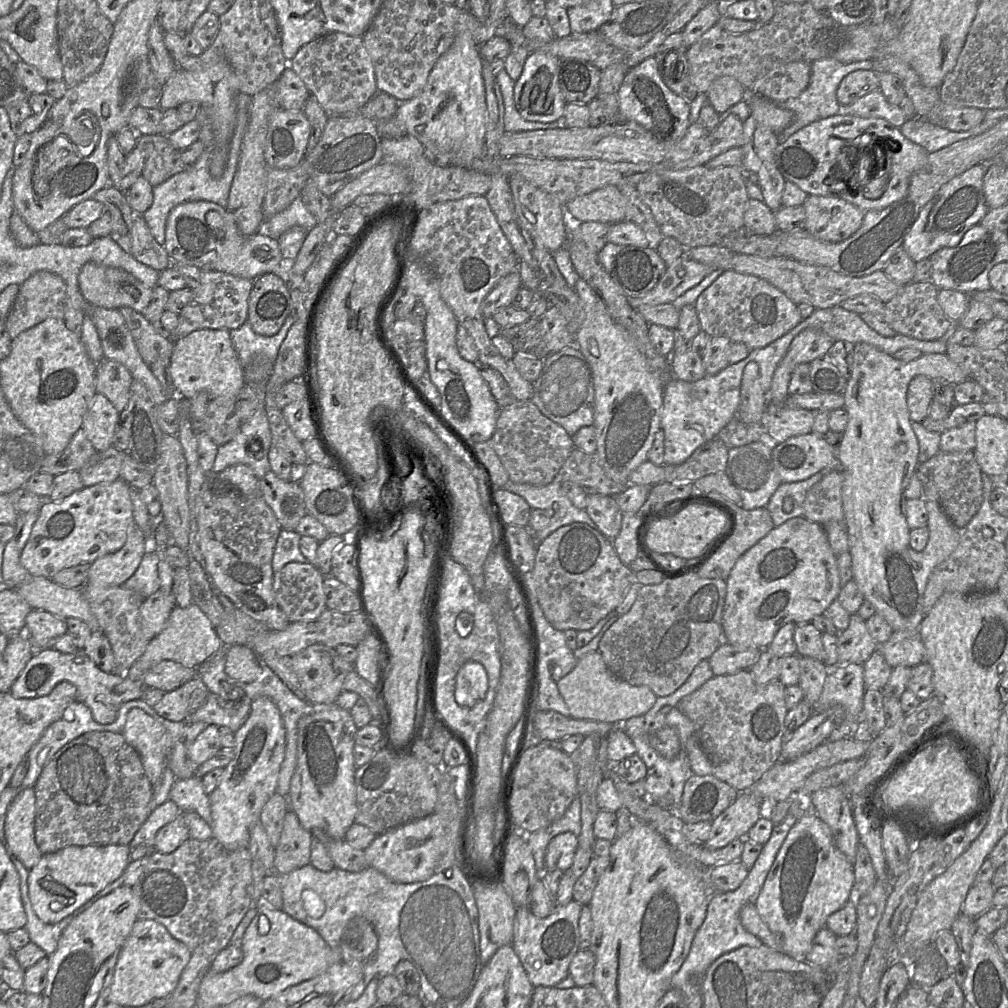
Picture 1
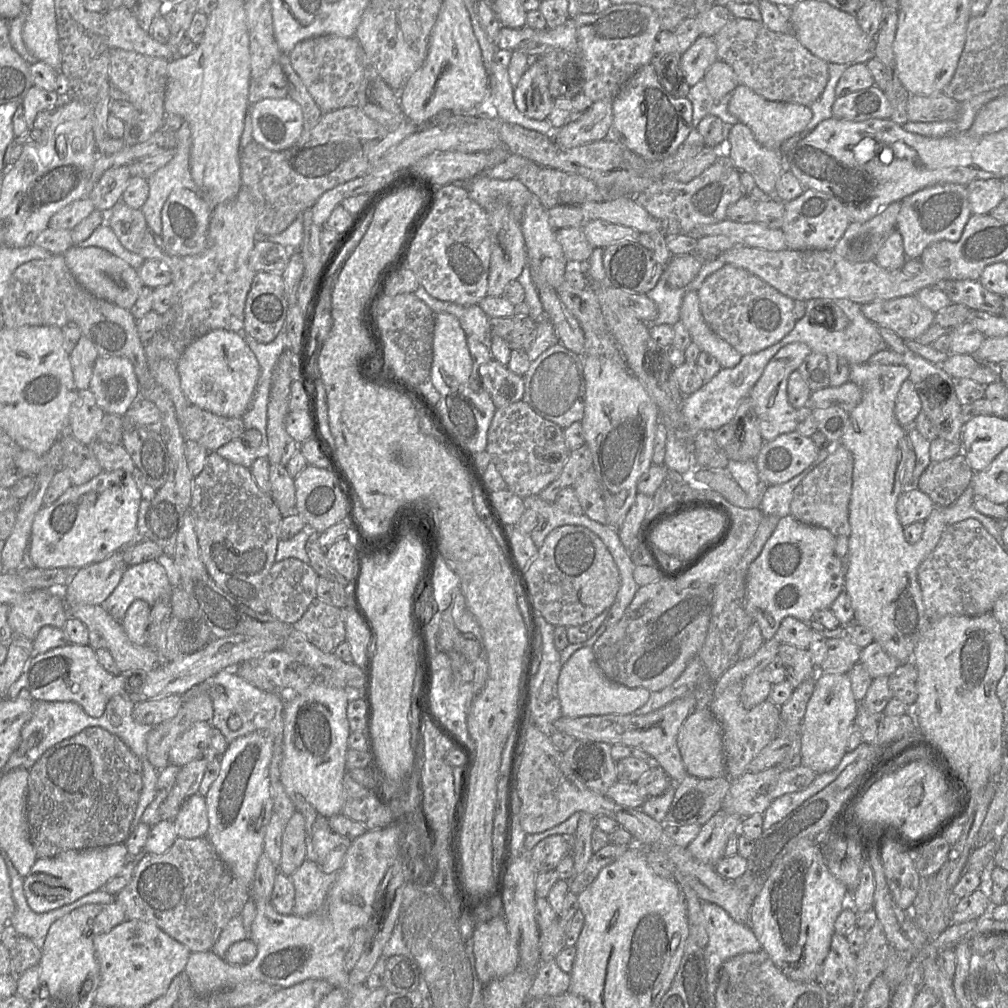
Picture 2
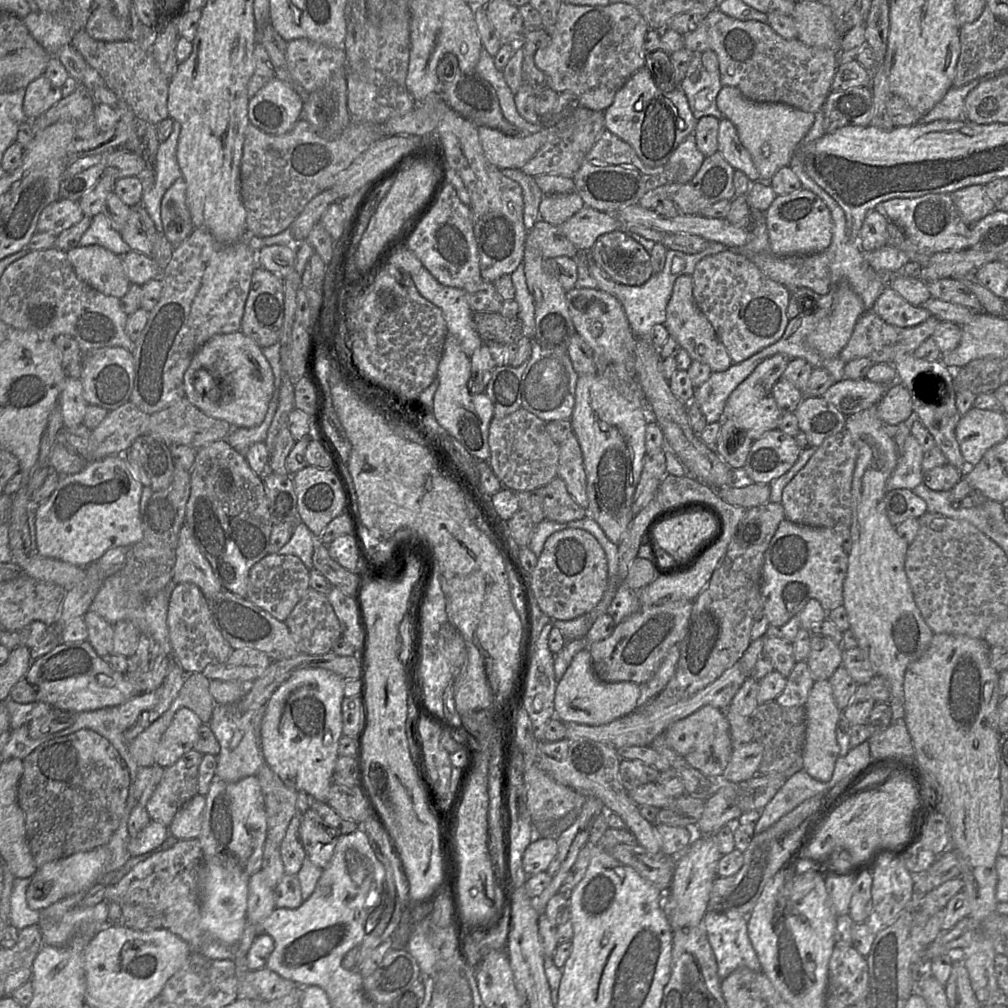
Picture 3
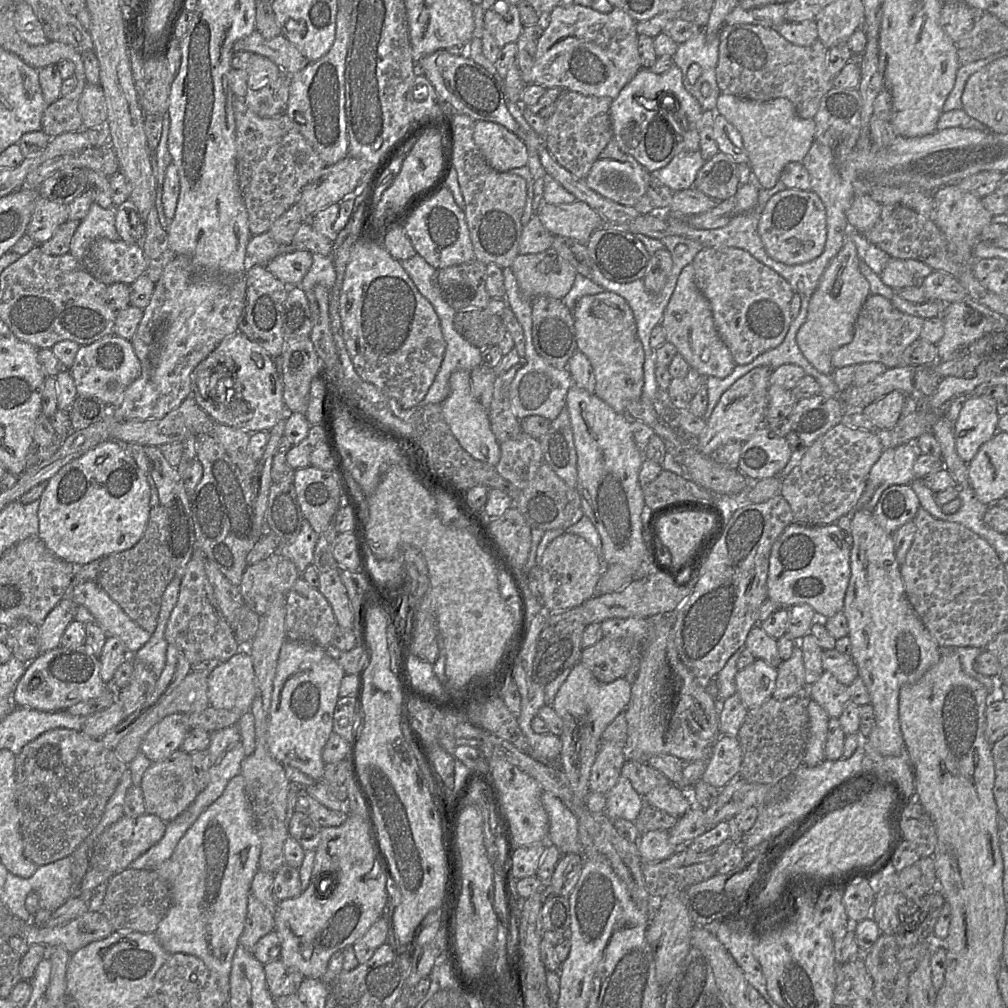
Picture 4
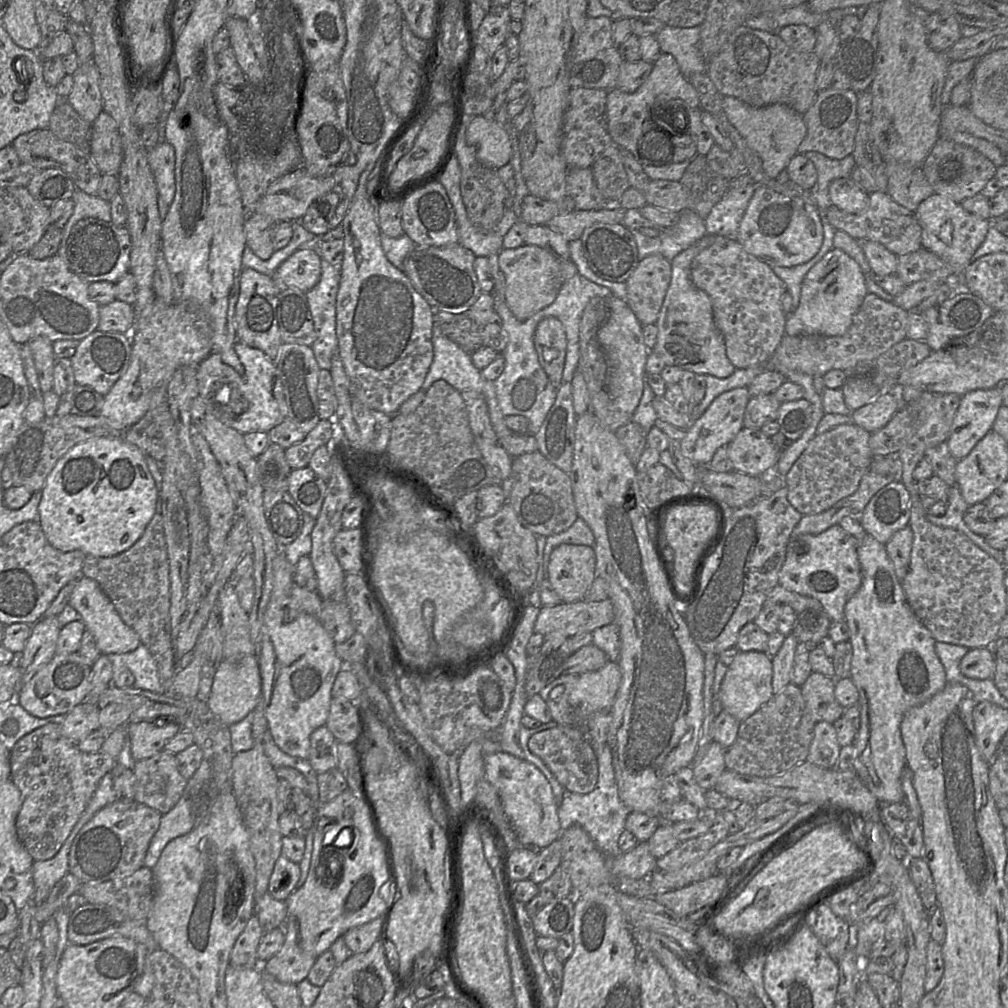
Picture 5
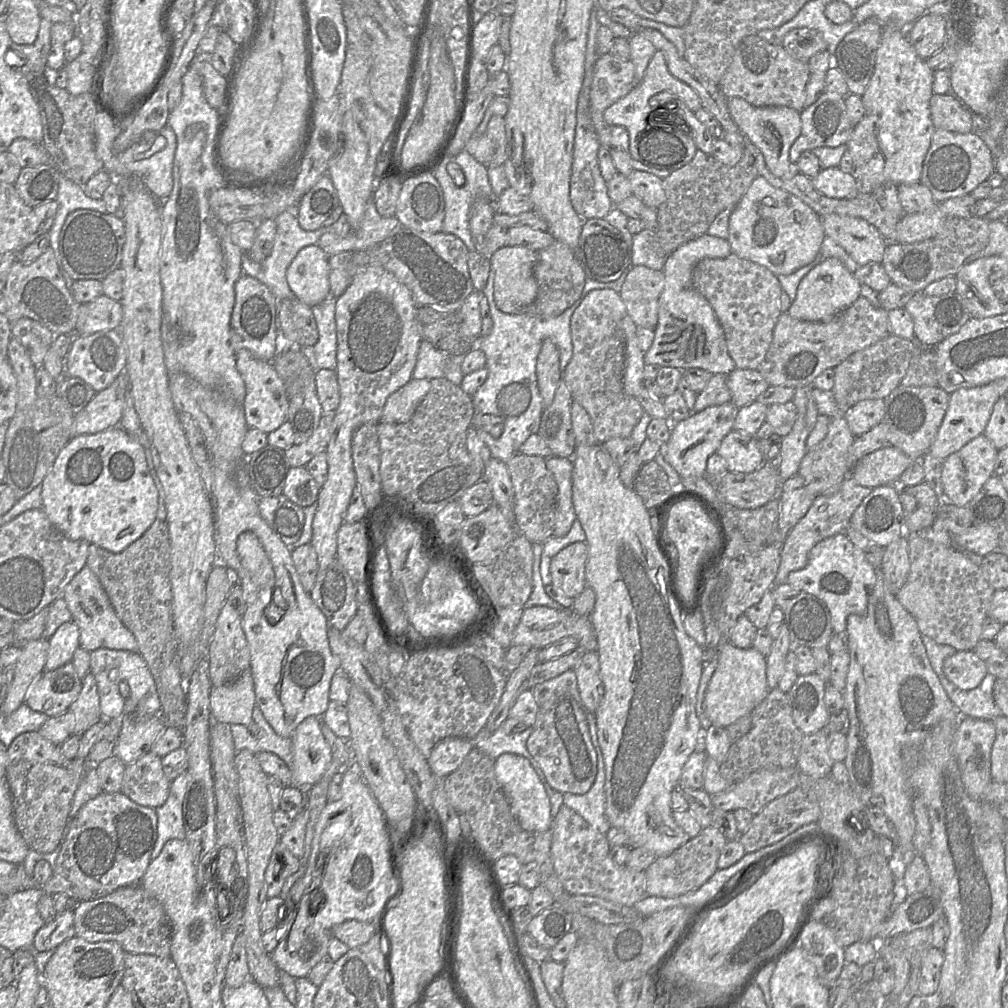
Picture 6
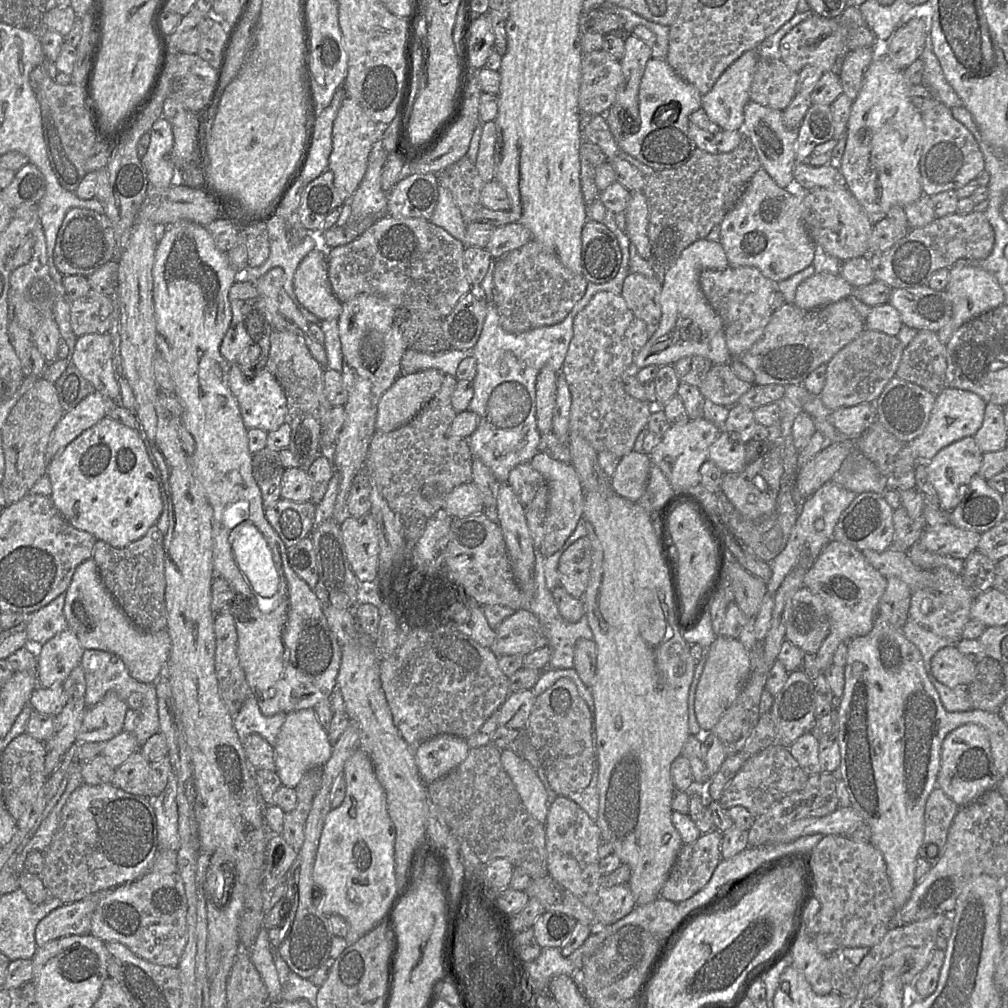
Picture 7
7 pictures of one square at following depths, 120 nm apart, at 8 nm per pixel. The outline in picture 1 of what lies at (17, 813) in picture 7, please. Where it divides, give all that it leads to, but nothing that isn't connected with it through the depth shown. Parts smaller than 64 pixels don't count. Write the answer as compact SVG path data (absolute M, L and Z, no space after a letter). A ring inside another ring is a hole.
M92 731L65 744L43 767L34 785L35 842L42 854L67 846L129 845L152 812L153 785L137 751L121 733Z

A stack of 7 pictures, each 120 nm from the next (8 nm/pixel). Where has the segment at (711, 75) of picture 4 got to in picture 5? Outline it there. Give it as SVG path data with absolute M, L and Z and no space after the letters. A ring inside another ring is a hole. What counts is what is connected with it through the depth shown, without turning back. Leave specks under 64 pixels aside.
M665 26L654 35L661 52L670 54L688 80L693 74L707 73L708 63L700 51L700 27Z

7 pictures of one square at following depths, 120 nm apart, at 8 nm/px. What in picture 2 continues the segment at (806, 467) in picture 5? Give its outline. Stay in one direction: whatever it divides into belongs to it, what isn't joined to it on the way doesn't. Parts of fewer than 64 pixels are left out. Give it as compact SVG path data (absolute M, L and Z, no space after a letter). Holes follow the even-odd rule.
M835 444L827 457L797 485L793 491L790 515L801 523L828 529L835 537L851 533L849 502L852 491L854 459L842 444Z

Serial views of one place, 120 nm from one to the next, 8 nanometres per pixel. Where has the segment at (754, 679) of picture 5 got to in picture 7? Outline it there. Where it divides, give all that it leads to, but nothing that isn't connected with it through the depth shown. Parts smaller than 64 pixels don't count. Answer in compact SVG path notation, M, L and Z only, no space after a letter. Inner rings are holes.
M717 635L699 678L694 710L701 730L711 731L722 714L736 700L750 674L749 650L738 639Z

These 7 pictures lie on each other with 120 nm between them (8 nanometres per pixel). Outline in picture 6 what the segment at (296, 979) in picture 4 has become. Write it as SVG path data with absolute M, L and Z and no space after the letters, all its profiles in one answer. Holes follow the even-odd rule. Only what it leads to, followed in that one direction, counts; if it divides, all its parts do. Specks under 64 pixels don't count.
M304 894L296 906L296 911L289 911L289 921L280 927L280 941L270 954L276 967L294 978L307 977L310 970L328 953L332 937L331 930L326 930L314 922L314 912L310 904L310 894Z

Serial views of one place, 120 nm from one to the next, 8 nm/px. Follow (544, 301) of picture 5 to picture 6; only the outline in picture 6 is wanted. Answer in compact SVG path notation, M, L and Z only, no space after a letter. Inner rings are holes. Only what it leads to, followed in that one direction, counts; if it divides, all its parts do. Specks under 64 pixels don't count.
M505 246L492 255L490 263L495 271L494 301L502 312L523 313L535 301L538 285L533 269L538 259L538 252L522 246Z

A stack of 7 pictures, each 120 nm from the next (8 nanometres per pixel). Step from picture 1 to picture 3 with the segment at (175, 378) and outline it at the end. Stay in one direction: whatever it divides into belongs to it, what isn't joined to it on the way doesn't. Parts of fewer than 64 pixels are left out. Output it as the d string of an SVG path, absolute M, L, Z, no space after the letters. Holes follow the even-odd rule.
M239 330L216 334L204 343L184 372L183 386L184 397L205 415L224 420L234 428L250 428L265 418L273 396L274 376L262 348ZM197 373L201 374L201 381L195 382Z

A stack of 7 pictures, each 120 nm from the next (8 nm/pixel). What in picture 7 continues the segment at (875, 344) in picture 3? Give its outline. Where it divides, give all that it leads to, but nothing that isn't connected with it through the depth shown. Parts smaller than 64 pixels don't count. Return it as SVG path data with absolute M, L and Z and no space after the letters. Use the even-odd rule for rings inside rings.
M847 298L815 309L803 309L794 303L784 303L773 311L762 336L751 348L733 358L754 372L756 384L803 385L813 370L827 364L865 329L864 320Z

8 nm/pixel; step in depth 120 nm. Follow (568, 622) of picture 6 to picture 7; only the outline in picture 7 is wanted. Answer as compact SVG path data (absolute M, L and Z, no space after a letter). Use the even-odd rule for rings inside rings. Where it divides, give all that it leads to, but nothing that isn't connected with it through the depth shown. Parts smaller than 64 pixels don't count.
M528 609L516 610L495 630L491 651L496 656L525 656L547 646L547 639L536 616Z

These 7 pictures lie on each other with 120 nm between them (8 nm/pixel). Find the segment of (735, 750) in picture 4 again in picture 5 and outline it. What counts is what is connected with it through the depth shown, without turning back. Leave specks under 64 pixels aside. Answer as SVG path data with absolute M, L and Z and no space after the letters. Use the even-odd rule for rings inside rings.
M713 741L701 762L691 765L697 783L705 791L714 789L719 777L726 770L726 750L721 744Z

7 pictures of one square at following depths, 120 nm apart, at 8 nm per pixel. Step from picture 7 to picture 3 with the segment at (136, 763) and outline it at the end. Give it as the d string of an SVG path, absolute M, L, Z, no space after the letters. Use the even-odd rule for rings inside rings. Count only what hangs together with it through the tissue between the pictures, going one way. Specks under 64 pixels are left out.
M190 750L172 766L164 768L162 778L146 804L151 820L169 826L177 811L197 794L198 768L203 754Z

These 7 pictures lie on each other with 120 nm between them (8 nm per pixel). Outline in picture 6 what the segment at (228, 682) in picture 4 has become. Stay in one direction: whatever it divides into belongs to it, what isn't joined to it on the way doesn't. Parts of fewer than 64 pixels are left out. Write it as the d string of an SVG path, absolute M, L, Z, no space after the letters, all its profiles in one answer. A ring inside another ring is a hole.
M250 669L223 686L212 686L210 711L212 719L226 724L247 725L256 706L254 681Z

